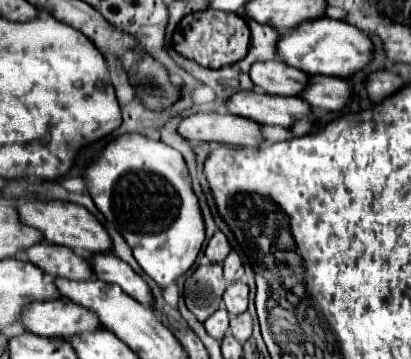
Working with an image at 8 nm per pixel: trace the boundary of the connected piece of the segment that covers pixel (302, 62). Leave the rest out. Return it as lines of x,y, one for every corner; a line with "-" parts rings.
329,17
311,19
307,23
297,25
289,33
279,37
277,55
289,67
305,71
307,75
335,75
335,77
349,77
355,71
363,69
371,59
373,45
371,41
353,25

